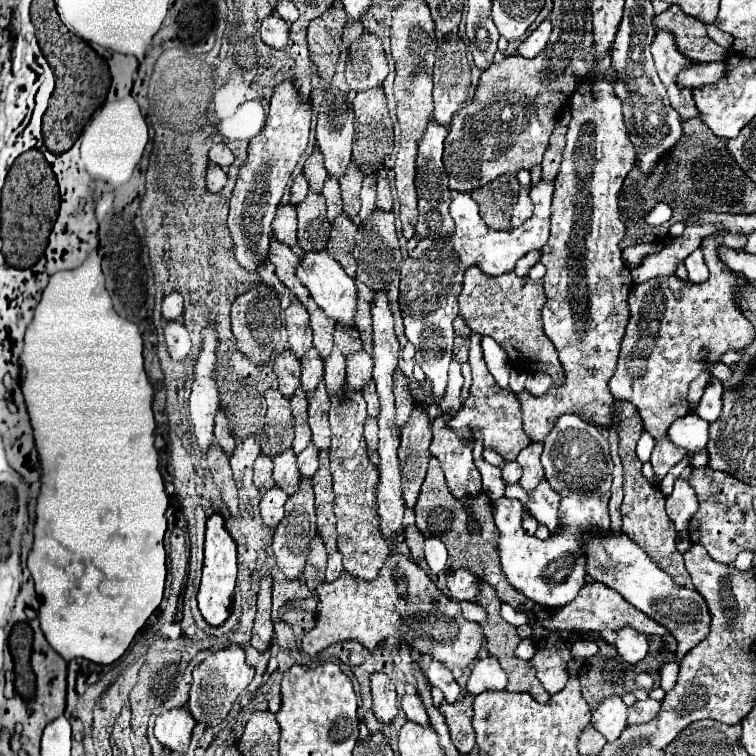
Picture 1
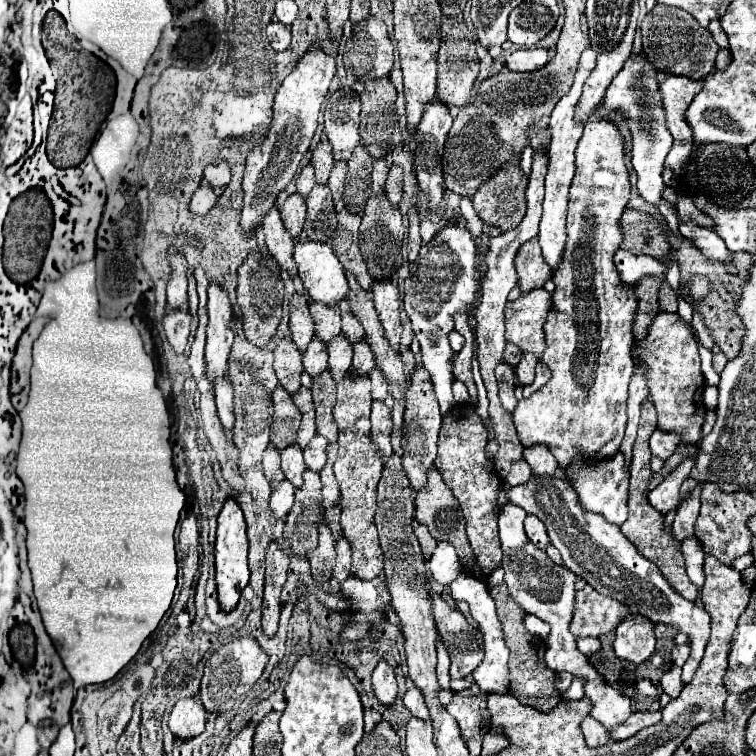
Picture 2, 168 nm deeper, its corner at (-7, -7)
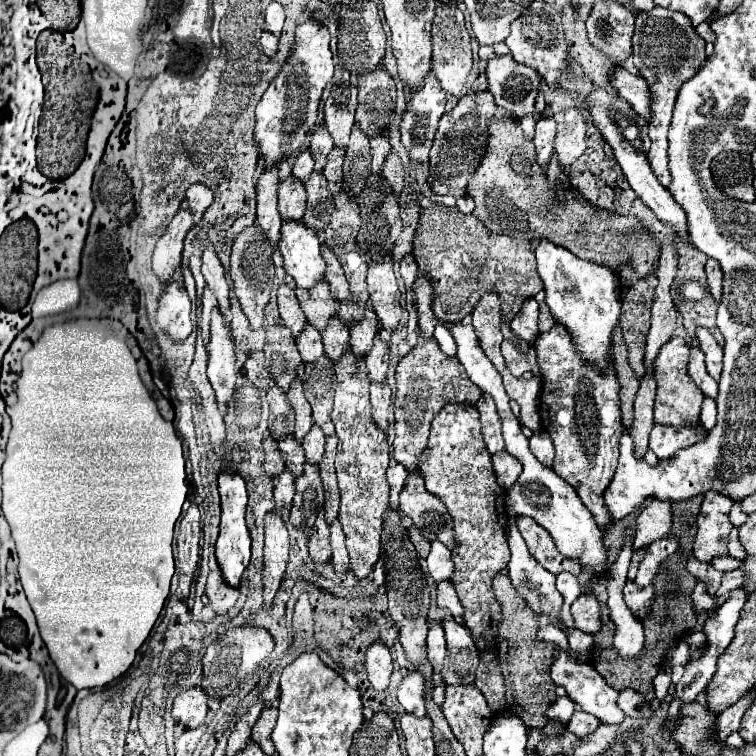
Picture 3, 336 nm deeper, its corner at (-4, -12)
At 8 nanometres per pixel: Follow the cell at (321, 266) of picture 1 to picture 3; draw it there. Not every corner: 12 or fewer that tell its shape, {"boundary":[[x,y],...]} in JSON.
{"boundary":[[283,222],[279,250],[299,288],[325,280],[317,234]]}

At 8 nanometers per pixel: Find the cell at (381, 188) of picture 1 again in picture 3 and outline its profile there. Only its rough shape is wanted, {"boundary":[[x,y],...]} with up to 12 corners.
{"boundary":[[395,150],[383,164],[383,178],[395,196],[403,190],[405,168]]}

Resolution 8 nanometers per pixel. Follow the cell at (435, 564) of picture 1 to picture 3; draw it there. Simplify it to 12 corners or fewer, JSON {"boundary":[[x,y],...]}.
{"boundary":[[439,540],[427,556],[435,582],[451,580],[455,564]]}

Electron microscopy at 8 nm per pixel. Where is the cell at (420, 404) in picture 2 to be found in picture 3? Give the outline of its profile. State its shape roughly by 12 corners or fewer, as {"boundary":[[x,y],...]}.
{"boundary":[[419,338],[397,364],[393,458],[417,472],[433,418],[475,404],[457,358]]}

